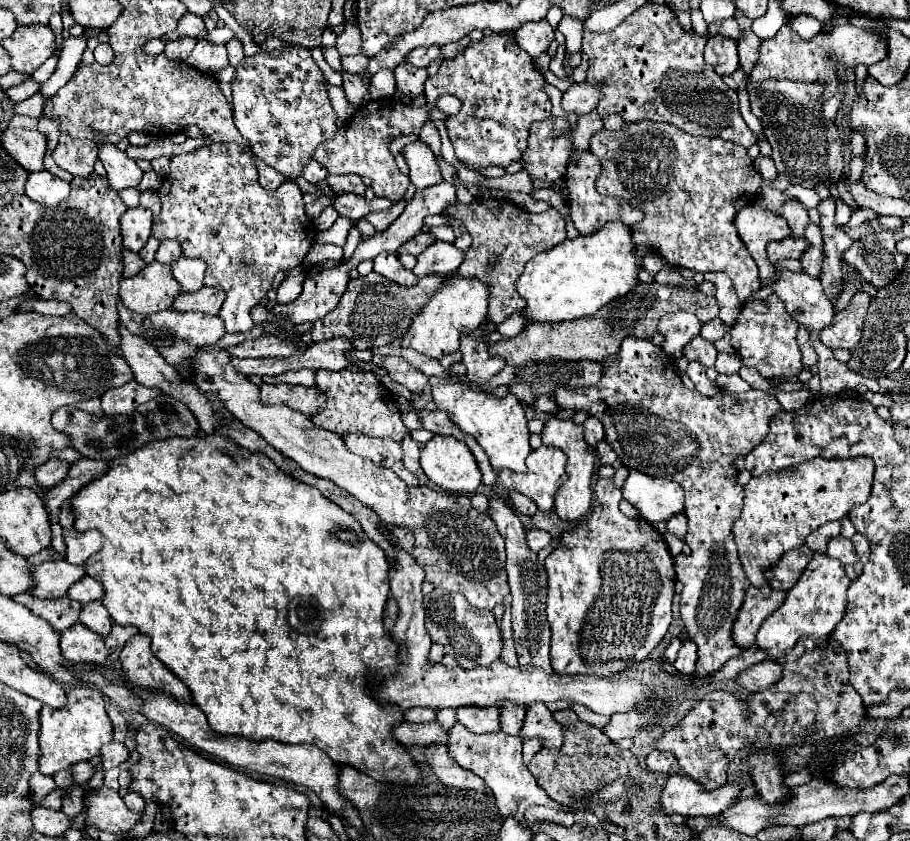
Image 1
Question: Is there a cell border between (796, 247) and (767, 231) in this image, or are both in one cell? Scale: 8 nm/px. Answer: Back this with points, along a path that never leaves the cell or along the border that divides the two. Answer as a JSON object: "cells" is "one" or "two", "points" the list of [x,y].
{"cells":"two","points":[[775,266],[767,259],[766,246],[769,243],[775,241],[782,241],[783,239],[792,236]]}

